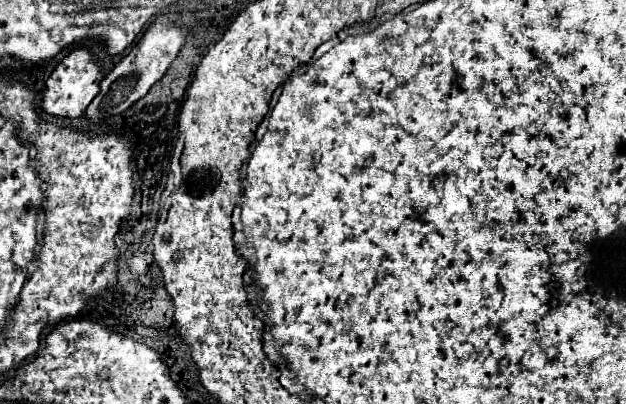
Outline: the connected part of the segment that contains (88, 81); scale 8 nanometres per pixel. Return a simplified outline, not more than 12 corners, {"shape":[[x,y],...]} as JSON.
{"shape":[[88,48],[50,74],[42,110],[78,118],[98,94],[102,70]]}

